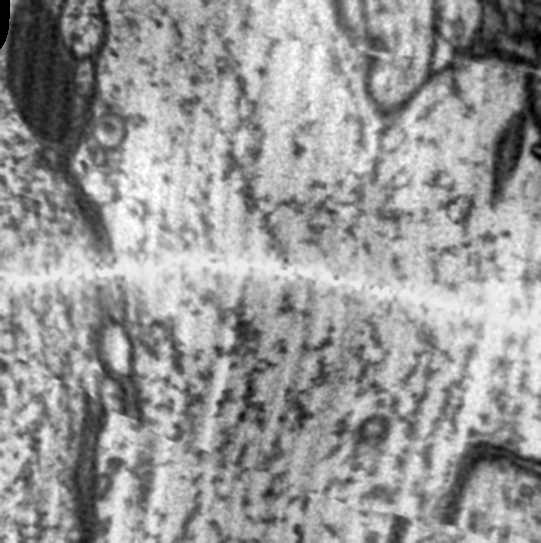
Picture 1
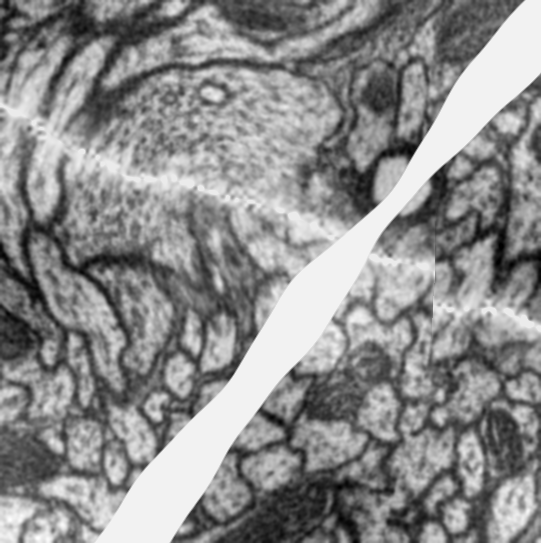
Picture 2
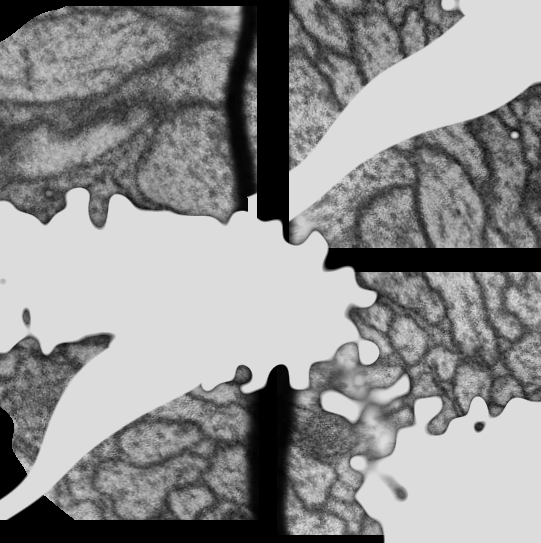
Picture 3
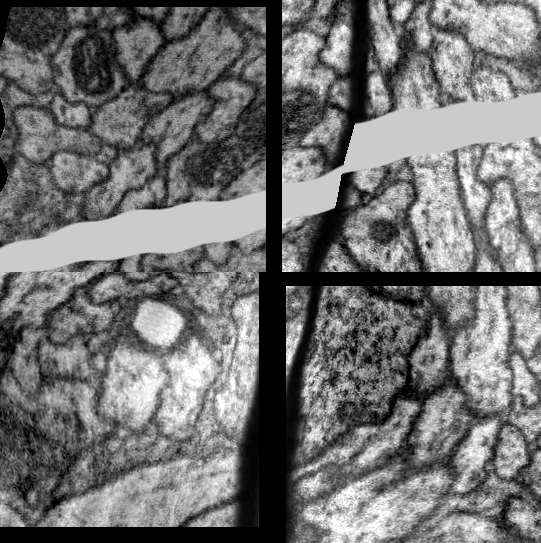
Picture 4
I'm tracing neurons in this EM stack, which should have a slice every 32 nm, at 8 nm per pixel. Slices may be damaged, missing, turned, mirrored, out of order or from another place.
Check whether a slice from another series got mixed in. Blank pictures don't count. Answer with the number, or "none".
1

